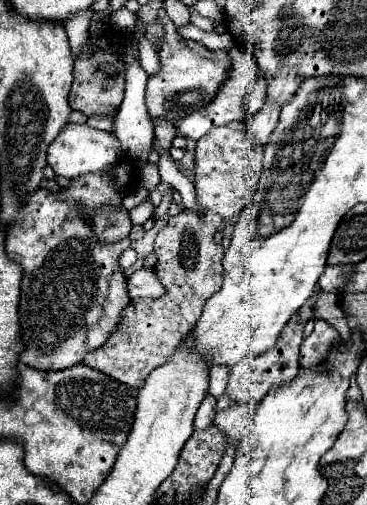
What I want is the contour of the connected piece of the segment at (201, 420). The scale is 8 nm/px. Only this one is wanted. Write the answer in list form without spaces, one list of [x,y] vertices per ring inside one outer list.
[[[207,395],[207,397],[203,399],[203,403],[201,403],[201,407],[199,407],[197,415],[195,415],[195,429],[205,429],[205,427],[209,427],[209,423],[211,423],[213,417],[215,417],[215,403],[217,403],[217,399],[213,399],[211,395]]]

